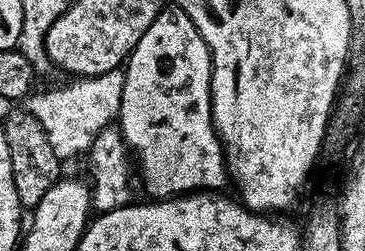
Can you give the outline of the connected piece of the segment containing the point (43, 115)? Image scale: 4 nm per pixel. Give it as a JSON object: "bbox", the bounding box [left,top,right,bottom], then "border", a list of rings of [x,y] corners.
{"bbox":[22,68,125,160],"border":[[[119,68],[98,77],[81,77],[68,83],[60,88],[34,92],[22,104],[23,111],[34,115],[46,128],[48,138],[62,160],[87,153],[102,131],[111,127],[120,112],[125,76]]]}

